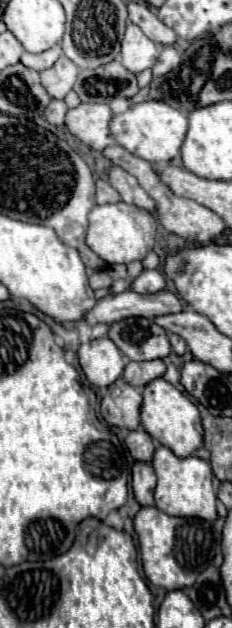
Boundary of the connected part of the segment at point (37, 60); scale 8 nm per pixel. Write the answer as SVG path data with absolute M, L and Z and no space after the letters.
M54 45L42 53L24 53L22 55L22 63L30 69L36 69L36 71L42 71L42 69L48 69L50 65L54 65L54 61L62 55L62 49L60 45Z

